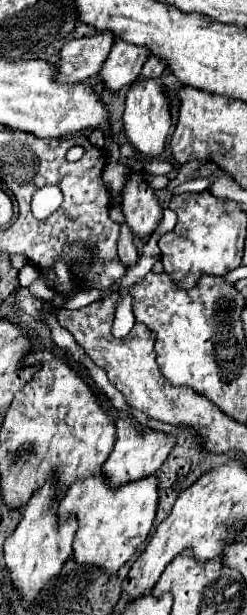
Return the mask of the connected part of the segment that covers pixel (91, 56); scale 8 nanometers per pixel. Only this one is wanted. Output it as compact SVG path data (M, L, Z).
M95 34L91 38L67 42L59 52L55 78L67 84L93 78L99 72L101 62L105 62L109 46L113 46L113 38L109 38L109 34Z

